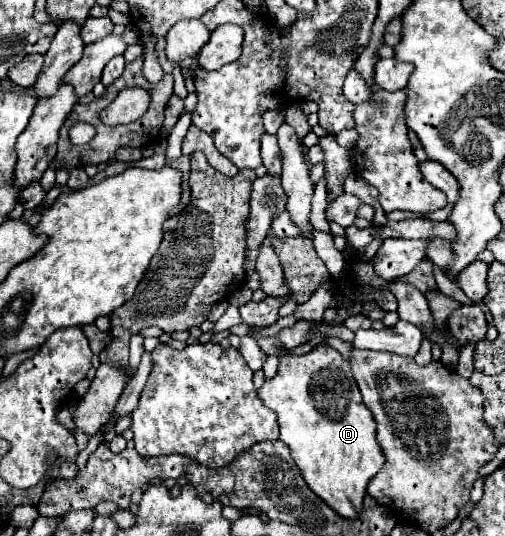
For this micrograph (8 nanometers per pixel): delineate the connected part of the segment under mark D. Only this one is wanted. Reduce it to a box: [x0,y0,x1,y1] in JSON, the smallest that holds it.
[257,338,385,518]

